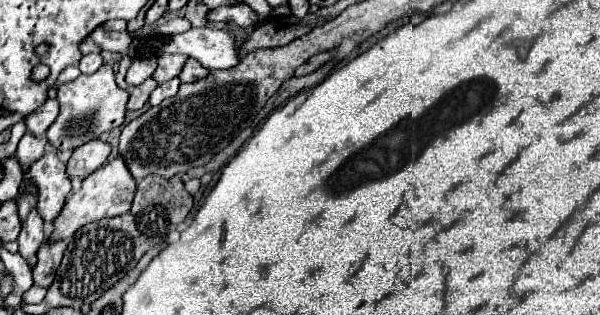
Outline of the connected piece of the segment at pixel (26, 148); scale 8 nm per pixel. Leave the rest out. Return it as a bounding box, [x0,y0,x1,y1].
[16,132,48,174]

